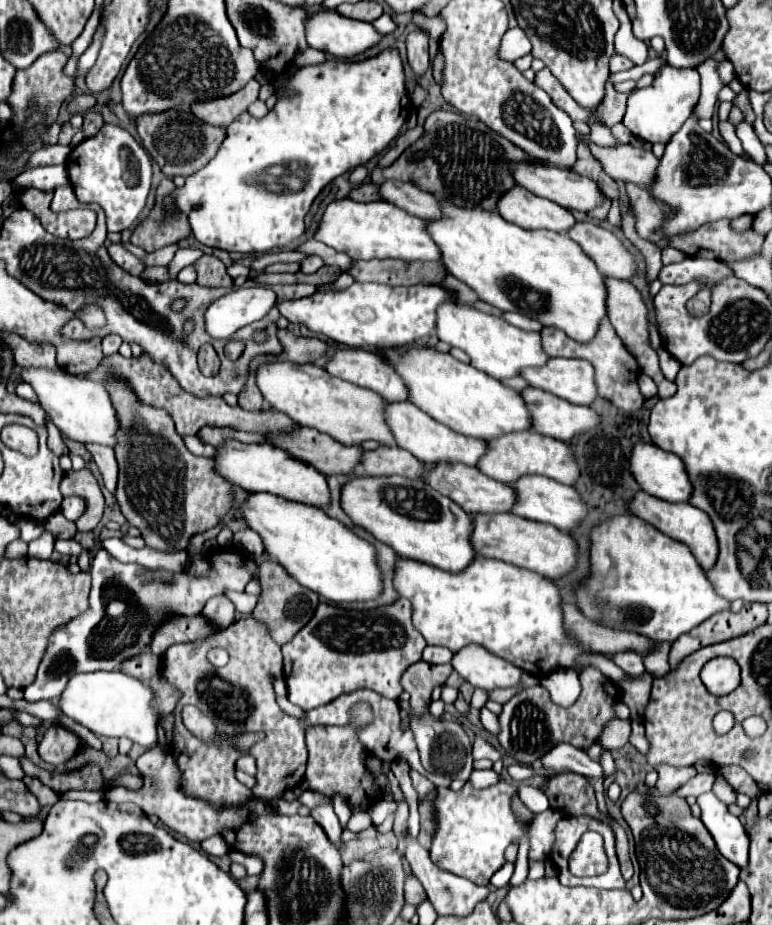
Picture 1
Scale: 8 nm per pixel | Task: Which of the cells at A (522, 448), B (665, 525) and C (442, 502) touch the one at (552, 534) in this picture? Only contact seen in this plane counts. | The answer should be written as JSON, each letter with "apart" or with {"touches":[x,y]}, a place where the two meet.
{"A":"apart","B":"apart","C":{"touches":[470,535]}}

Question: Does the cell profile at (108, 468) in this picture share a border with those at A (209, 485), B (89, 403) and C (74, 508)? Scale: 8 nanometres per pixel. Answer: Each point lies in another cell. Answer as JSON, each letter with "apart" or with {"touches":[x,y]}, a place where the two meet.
{"A":{"touches":[117,469]},"B":{"touches":[98,443]},"C":"apart"}

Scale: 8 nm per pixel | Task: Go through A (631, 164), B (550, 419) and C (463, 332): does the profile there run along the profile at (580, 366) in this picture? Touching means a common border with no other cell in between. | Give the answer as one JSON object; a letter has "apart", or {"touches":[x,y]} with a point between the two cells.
{"A":"apart","B":{"touches":[557,396]},"C":{"touches":[533,366]}}

